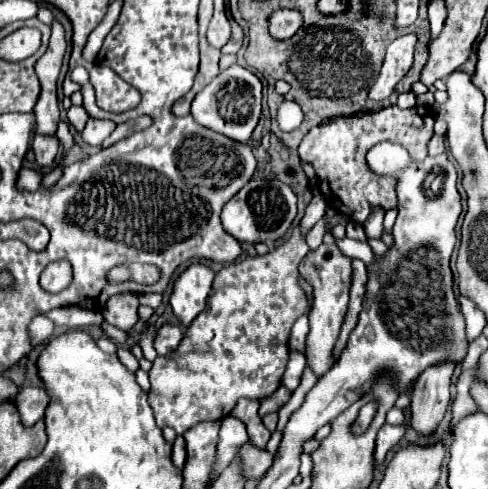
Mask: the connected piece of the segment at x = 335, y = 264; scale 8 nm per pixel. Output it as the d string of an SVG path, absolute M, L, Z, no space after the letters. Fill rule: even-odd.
M322 244L318 250L308 252L304 260L300 262L300 274L306 278L306 282L314 288L314 304L308 314L310 318L310 332L306 336L306 360L312 372L320 378L326 374L336 358L334 358L334 344L338 340L344 314L348 310L348 290L350 290L350 260L338 250L336 244Z

